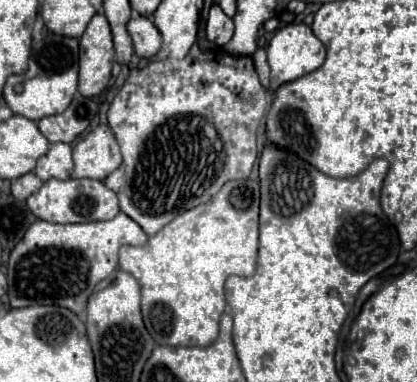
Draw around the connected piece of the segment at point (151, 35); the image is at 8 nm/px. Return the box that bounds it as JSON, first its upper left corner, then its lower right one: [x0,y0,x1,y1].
[127,17,161,57]

